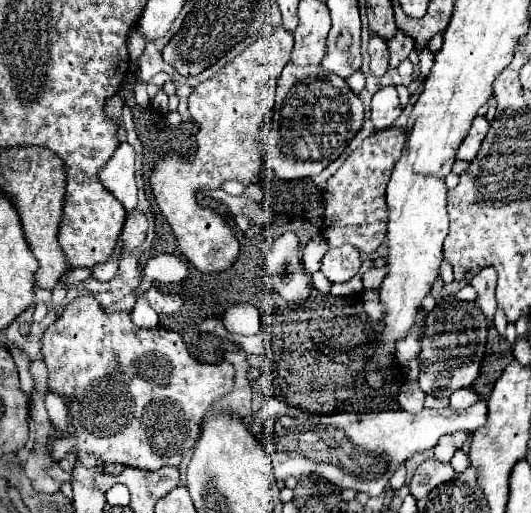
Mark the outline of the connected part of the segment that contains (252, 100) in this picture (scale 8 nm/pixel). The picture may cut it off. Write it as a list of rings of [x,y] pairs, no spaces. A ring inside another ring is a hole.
[[[279,26],[273,36],[261,36],[249,44],[247,50],[225,64],[215,78],[195,86],[189,96],[189,114],[199,128],[195,160],[186,161],[177,156],[179,154],[167,154],[153,168],[151,188],[155,200],[177,236],[181,254],[201,272],[227,270],[239,254],[239,244],[221,216],[197,204],[195,192],[199,188],[221,188],[227,180],[237,180],[246,187],[257,183],[263,168],[257,134],[269,120],[275,102],[275,84],[283,66],[291,58],[291,50],[293,34],[289,34],[285,26]],[[245,166],[249,166],[247,172]]]

